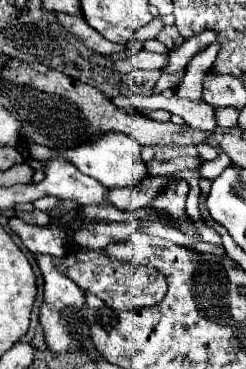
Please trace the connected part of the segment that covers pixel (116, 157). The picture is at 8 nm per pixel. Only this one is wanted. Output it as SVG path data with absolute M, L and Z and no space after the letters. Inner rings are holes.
M113 133L101 135L95 141L81 145L77 149L69 149L67 159L85 175L97 179L107 189L123 189L123 187L137 187L143 179L151 177L147 163L141 159L141 145L135 143L129 135Z

